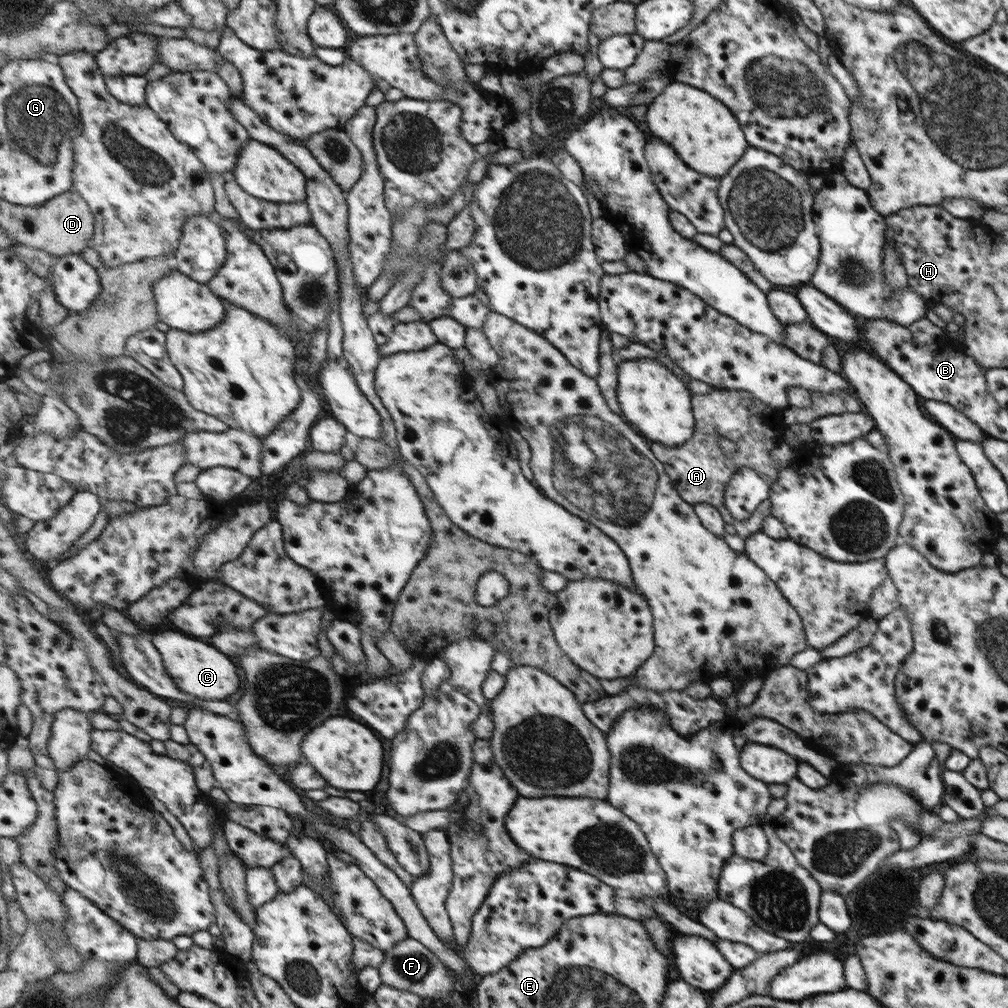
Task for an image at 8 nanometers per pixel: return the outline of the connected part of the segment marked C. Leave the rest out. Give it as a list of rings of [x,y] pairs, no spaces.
[[[179,632],[157,634],[153,638],[153,642],[159,648],[159,652],[163,654],[169,676],[173,676],[173,682],[177,684],[179,690],[183,690],[195,698],[209,700],[209,702],[223,701],[239,692],[241,678],[239,678],[237,664],[229,656],[219,652],[215,646],[209,646],[201,640],[189,638],[189,636],[179,634]]]

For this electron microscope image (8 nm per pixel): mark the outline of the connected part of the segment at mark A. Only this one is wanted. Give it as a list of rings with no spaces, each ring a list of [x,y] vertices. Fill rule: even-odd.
[[[711,387],[706,394],[694,394],[695,440],[691,444],[683,444],[679,447],[662,446],[660,443],[651,443],[651,452],[663,465],[666,475],[670,477],[671,486],[677,494],[689,505],[705,503],[710,504],[719,511],[722,519],[727,524],[734,525],[737,533],[742,537],[748,537],[761,531],[763,519],[770,515],[770,503],[759,503],[757,510],[749,515],[743,522],[737,522],[729,514],[724,504],[724,491],[727,482],[741,467],[753,469],[767,484],[772,485],[778,475],[778,469],[774,466],[774,460],[770,457],[771,450],[779,444],[781,432],[788,428],[781,418],[783,409],[769,410],[766,404],[755,398],[753,393],[746,390],[727,390]],[[719,436],[735,443],[736,450],[731,456],[725,456],[715,444]]]

